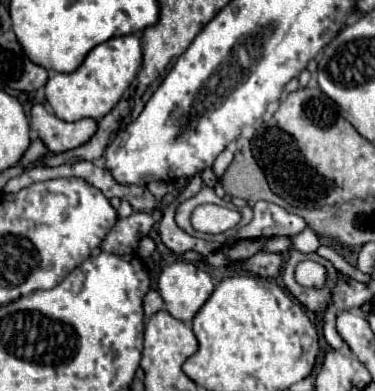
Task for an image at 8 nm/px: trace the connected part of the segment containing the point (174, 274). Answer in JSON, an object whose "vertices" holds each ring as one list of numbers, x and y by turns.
{"vertices":[[185,261,165,267,159,275,157,287,163,297,165,311,183,323,193,321,197,309,205,305,209,293,215,289,211,277,205,271]]}

